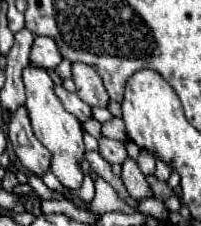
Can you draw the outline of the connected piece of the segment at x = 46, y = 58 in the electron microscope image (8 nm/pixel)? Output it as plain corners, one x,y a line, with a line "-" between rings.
36,37
34,45
32,45
32,53
30,53
30,63
48,69
50,73
58,67
58,63
62,61
60,51
54,43
54,39
50,37

